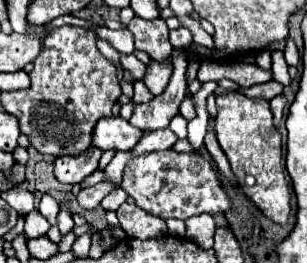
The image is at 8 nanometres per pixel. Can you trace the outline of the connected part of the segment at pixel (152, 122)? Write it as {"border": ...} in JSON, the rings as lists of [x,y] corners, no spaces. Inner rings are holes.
{"border":[[[177,56],[175,66],[173,66],[173,76],[171,76],[165,92],[155,96],[151,102],[135,104],[135,110],[133,110],[129,124],[139,130],[167,128],[169,120],[177,114],[179,104],[183,102],[185,92],[187,92],[185,70],[187,70],[187,60]]]}

